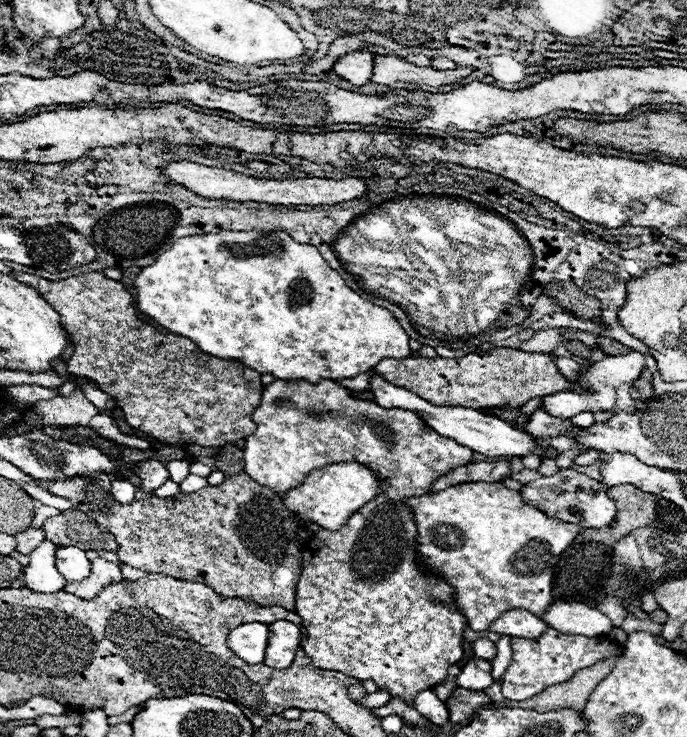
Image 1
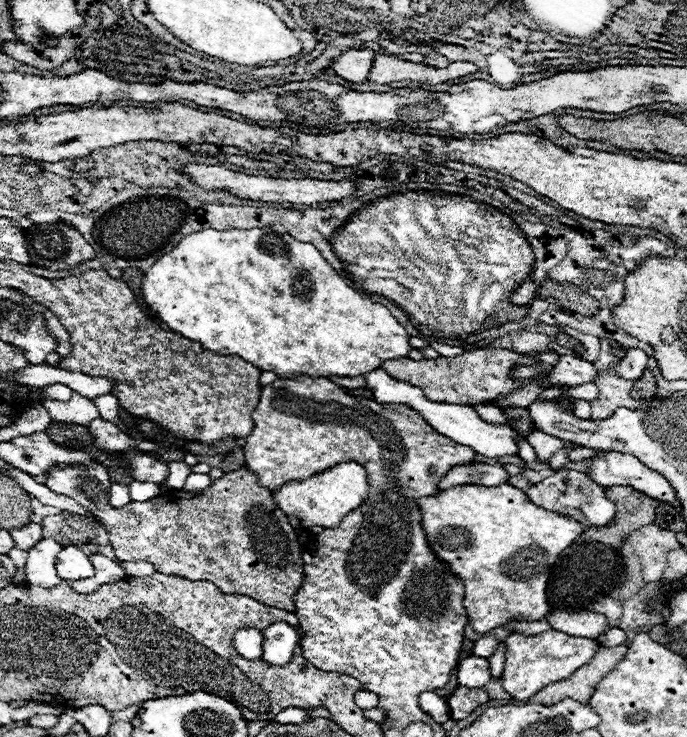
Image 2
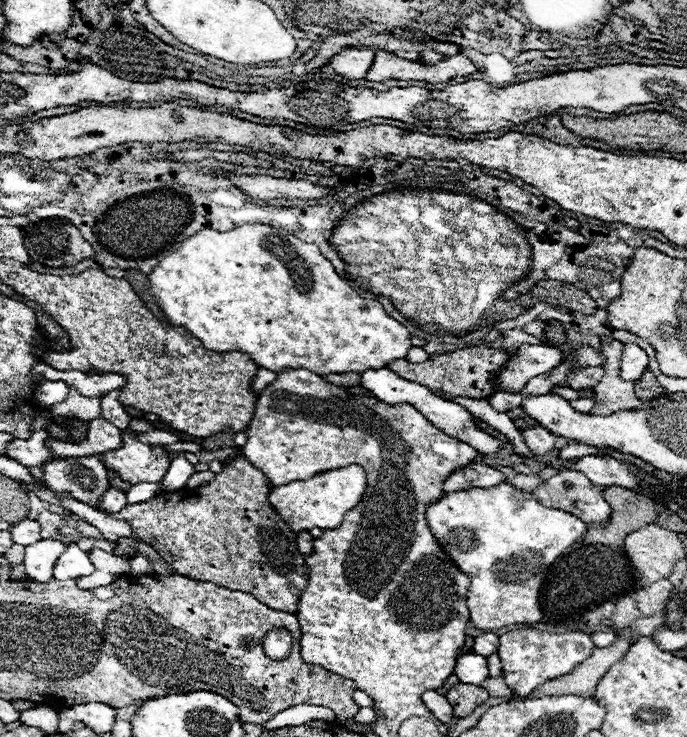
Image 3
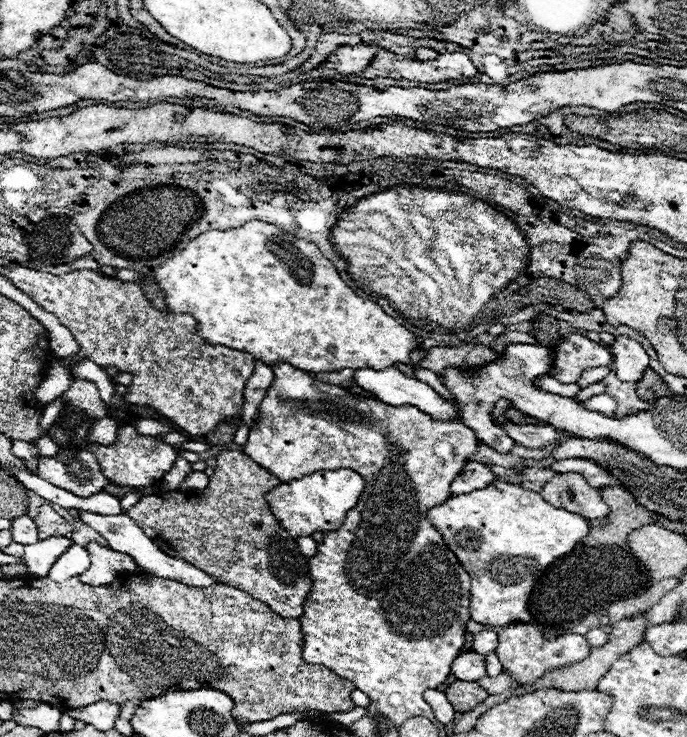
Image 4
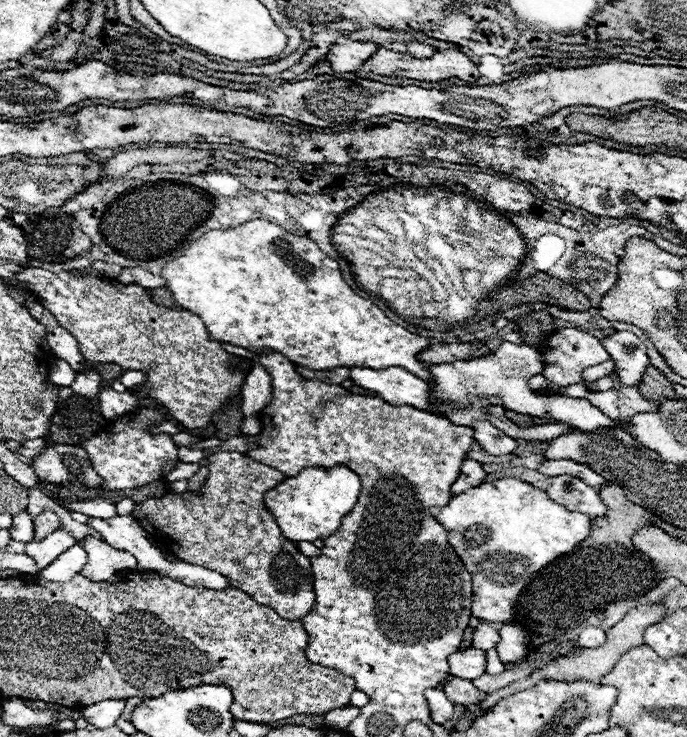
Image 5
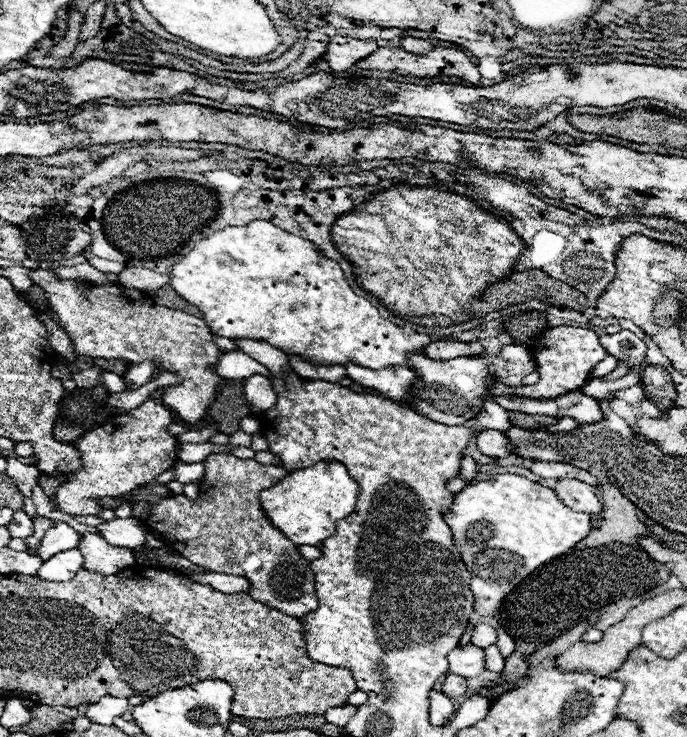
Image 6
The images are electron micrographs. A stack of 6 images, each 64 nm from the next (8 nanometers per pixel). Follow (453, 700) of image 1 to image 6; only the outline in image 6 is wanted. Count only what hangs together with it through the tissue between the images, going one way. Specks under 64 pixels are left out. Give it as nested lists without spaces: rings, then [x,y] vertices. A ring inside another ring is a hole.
[[[448,672],[448,674],[444,676],[444,682],[442,682],[442,692],[444,692],[448,698],[462,696],[462,694],[466,692],[466,678]]]

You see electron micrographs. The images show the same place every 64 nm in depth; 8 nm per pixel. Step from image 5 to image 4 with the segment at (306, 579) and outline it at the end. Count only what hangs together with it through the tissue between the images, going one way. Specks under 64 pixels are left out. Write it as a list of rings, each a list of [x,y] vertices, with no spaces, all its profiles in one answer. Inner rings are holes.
[[[224,450],[216,456],[214,476],[210,476],[208,488],[196,490],[190,488],[186,492],[166,492],[166,496],[146,496],[136,506],[132,506],[126,514],[142,526],[144,534],[172,558],[182,558],[208,574],[214,574],[218,582],[246,590],[250,596],[266,602],[276,614],[282,618],[300,618],[306,604],[306,594],[312,590],[312,580],[308,574],[308,560],[300,554],[294,538],[286,534],[280,522],[270,512],[264,494],[276,488],[280,480],[258,466],[250,456],[236,450]]]

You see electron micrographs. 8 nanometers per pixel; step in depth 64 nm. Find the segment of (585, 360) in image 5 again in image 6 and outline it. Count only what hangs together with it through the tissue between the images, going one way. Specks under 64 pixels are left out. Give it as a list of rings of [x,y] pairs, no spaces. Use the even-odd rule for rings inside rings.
[[[550,326],[528,348],[536,362],[536,372],[540,376],[538,382],[532,386],[508,386],[504,382],[496,382],[490,390],[490,396],[520,396],[536,400],[558,398],[584,386],[590,380],[590,370],[606,356],[606,350],[598,342],[598,334],[576,326]]]

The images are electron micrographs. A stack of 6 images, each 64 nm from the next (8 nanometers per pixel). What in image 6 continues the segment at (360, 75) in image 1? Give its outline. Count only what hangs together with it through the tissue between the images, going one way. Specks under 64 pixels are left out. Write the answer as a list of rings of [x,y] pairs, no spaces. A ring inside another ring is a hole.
[[[338,36],[328,42],[326,54],[322,58],[330,64],[334,72],[342,72],[352,68],[358,62],[358,58],[366,58],[366,54],[372,54],[376,48],[376,40],[356,40]]]

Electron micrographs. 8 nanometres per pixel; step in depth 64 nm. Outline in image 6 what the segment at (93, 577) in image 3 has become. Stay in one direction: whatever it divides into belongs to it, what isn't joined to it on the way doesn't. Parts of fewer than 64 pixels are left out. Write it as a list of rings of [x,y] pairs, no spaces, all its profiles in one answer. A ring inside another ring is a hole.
[[[84,534],[78,548],[82,548],[84,568],[98,570],[100,574],[118,574],[126,566],[136,564],[130,548],[110,546],[100,534]]]

